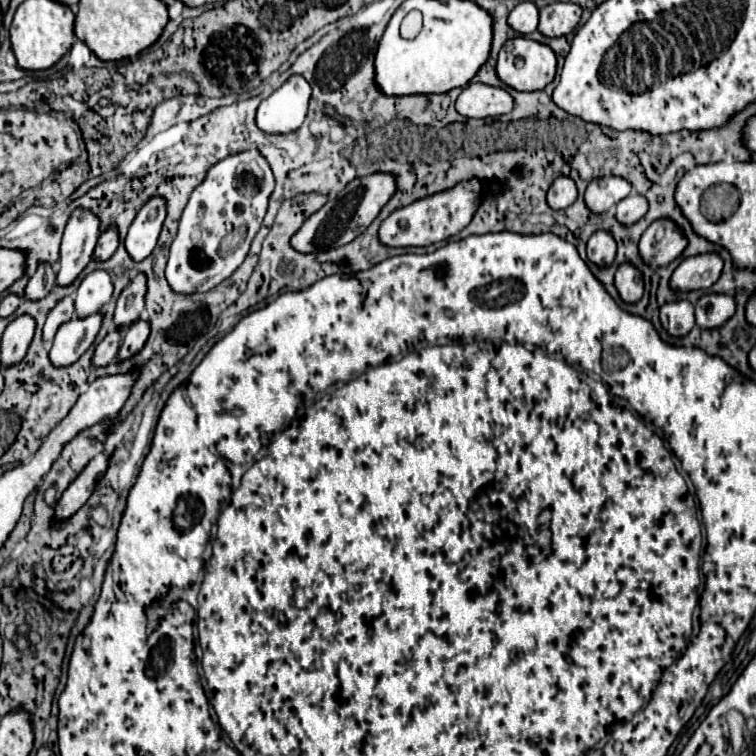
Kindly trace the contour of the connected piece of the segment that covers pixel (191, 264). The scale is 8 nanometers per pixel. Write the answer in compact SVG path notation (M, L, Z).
M257 147L233 153L215 163L205 179L193 189L189 203L179 219L179 231L171 243L165 277L173 291L209 291L227 279L247 257L275 189L269 161Z

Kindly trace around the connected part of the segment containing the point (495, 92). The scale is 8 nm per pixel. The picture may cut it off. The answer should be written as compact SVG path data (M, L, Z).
M469 83L457 97L457 111L465 117L485 119L511 113L513 97L501 89L483 83Z

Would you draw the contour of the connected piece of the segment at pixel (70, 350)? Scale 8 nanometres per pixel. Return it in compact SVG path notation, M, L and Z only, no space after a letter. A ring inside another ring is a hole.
M97 311L87 317L73 317L67 323L63 323L55 335L53 347L49 351L49 357L53 365L65 367L77 361L95 341L99 329L103 323L103 311Z

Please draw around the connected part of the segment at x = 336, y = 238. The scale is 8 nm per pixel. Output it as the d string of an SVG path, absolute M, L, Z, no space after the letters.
M377 171L353 179L343 191L339 191L333 199L329 199L317 213L313 213L309 221L305 221L305 225L293 235L293 247L301 253L317 253L353 241L369 227L369 223L379 215L381 207L395 195L395 191L397 191L397 179L393 173Z

